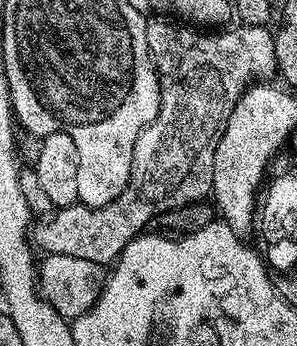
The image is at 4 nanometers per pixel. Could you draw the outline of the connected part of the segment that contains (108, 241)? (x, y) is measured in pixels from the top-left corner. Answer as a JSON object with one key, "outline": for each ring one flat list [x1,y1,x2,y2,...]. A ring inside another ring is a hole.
{"outline":[[152,17,147,20,146,45,148,46,148,51,152,54,152,63,156,66,156,74,160,77,160,108,154,117,154,121,140,134,138,141,134,145,134,149,132,150,132,164,130,165,130,181,126,185,126,189,122,189,122,193,118,197,114,197,114,201,110,201,106,205,88,207,85,203,77,201,68,207,59,208,55,213,52,213,56,215,49,214,47,217,44,217,49,217,49,219,42,220,40,224,37,222,31,228,30,239,39,250,41,247,41,252,44,255,69,255,70,257,82,257,82,261,94,261,101,265,111,264,113,261,119,259,121,253,126,249,126,245,132,239,136,238,137,235,141,234,147,228,144,226,147,223,149,226,155,220,156,216,164,211,170,210,171,207,186,207,190,203,198,203,207,200,211,196,212,178,214,177,214,149,218,149,218,141,222,141,222,133,226,129,226,121,230,121,230,117,234,113,234,105,238,105,238,101,253,81,271,80,273,78,271,75,273,74,275,76,278,71,273,32,268,27,240,25,237,28,237,31,216,29,209,33,207,30,197,29,192,25,181,25,179,22,169,21,164,17]]}

